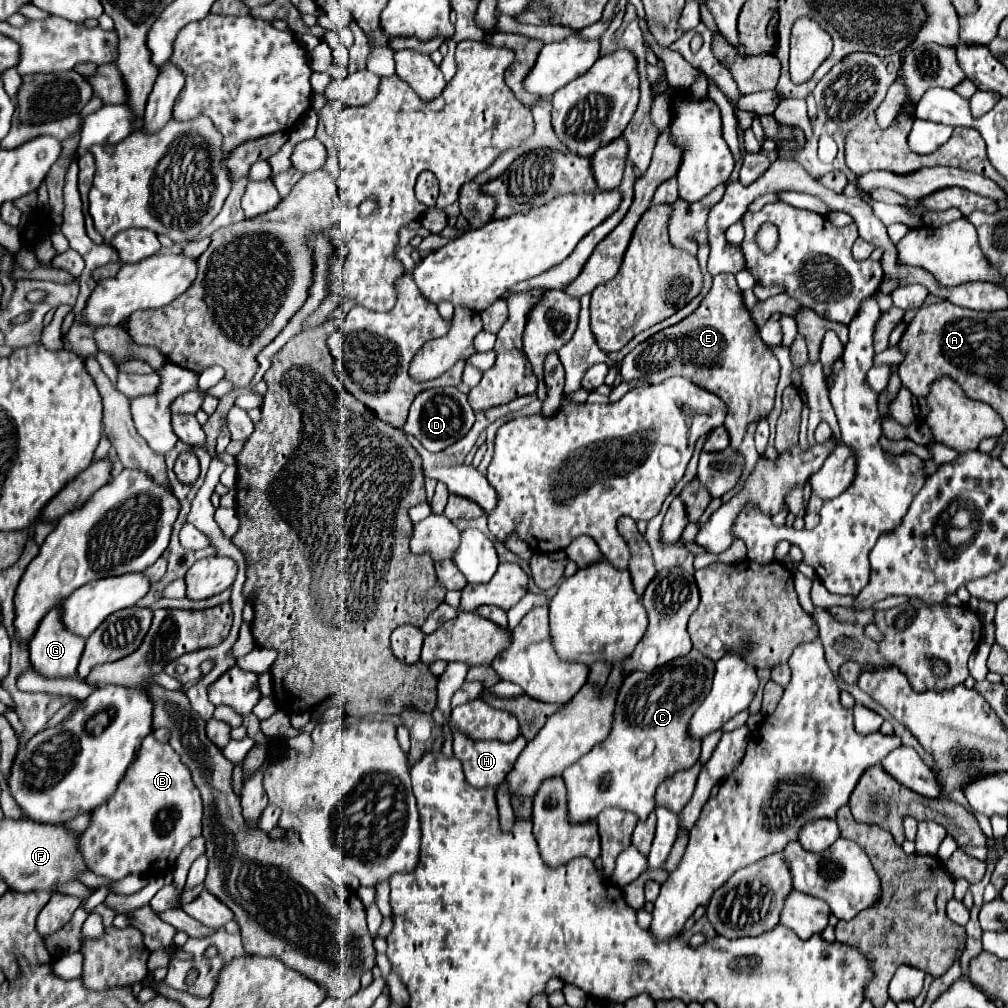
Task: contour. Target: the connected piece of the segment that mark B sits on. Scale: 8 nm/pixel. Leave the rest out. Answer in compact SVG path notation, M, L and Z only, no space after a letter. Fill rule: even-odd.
M147 735L141 743L139 755L127 769L117 791L107 803L91 811L89 827L79 835L79 853L87 863L87 869L109 881L121 881L127 875L173 869L181 849L197 835L201 835L203 805L197 787L191 781L189 769L181 763L179 755L169 743L159 743L153 735Z

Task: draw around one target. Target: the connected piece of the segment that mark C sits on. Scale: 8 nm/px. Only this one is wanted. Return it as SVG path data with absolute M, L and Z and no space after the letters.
M691 649L687 655L677 657L675 661L657 667L651 673L635 671L625 679L625 683L619 689L611 735L563 771L563 779L569 791L569 819L573 823L595 819L607 807L631 811L639 819L647 819L647 815L655 809L655 791L659 783L663 783L667 777L673 777L677 771L689 769L699 759L701 741L691 739L691 735L687 735L687 727L699 703L703 703L707 691L711 691L713 675L715 663L697 649Z

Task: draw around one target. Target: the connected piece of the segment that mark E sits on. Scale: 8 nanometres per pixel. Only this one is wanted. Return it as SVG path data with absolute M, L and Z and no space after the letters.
M715 275L709 295L693 315L655 333L637 345L621 363L623 381L641 379L657 385L673 375L681 375L699 387L713 391L723 403L727 403L725 427L731 435L731 447L739 447L751 421L767 417L773 409L779 361L761 341L759 329L743 303L735 275Z

